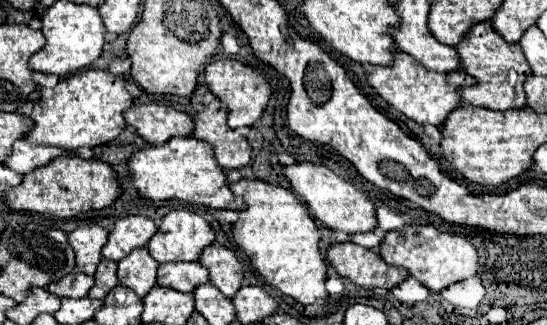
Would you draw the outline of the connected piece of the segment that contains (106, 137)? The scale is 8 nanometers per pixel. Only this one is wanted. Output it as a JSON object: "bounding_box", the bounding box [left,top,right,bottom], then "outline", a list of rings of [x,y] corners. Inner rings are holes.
{"bounding_box":[24,70,134,148],"outline":[[[88,70],[60,80],[54,88],[40,88],[40,98],[34,102],[32,120],[36,126],[24,140],[34,144],[50,144],[60,148],[94,148],[114,142],[126,128],[124,112],[134,104],[134,98],[126,90],[122,76],[114,76],[108,70]]]}

